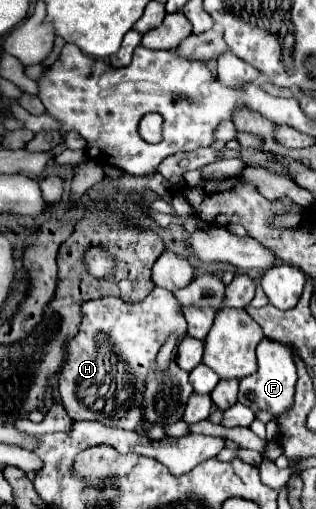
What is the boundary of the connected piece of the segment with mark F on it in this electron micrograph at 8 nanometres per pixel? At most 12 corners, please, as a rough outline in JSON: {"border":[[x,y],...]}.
{"border":[[278,341],[256,349],[258,371],[240,381],[252,411],[286,413],[298,381],[292,351]]}

